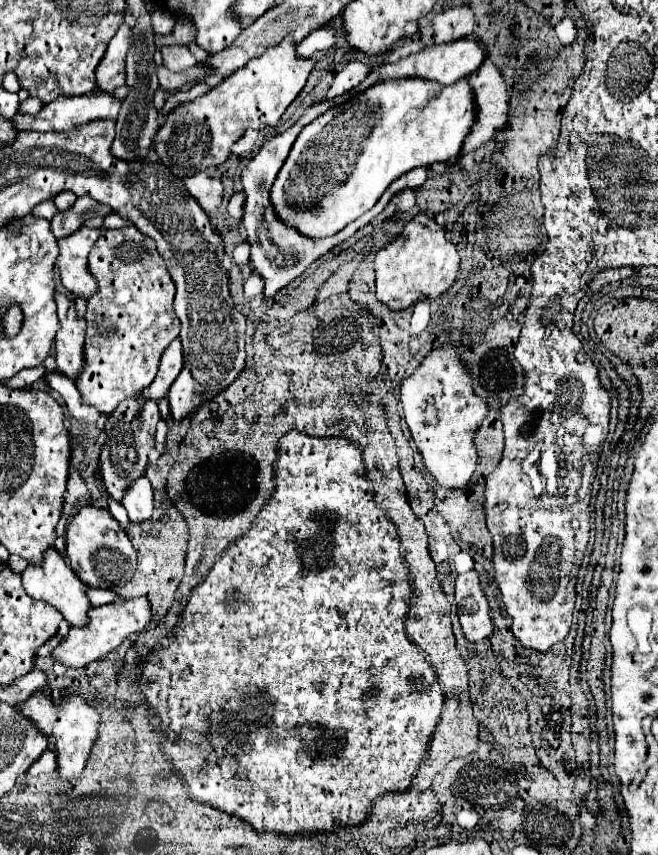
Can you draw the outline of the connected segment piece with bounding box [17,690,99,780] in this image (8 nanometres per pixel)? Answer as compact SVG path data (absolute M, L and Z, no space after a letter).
M45 690L35 692L27 702L17 704L23 714L35 722L35 726L39 726L39 730L45 732L45 736L49 736L53 740L51 748L57 754L57 764L59 764L59 774L63 780L73 780L81 774L81 770L85 768L85 760L91 752L93 740L97 738L97 722L99 722L99 714L85 702L85 698L75 692L69 690L63 694L61 700L51 700L45 698Z

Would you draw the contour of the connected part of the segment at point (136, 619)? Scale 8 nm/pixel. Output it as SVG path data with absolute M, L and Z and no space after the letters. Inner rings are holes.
M143 596L141 598L129 598L129 600L115 600L111 604L91 608L87 624L81 628L71 626L67 638L63 638L59 642L59 646L51 652L51 658L55 662L65 664L67 668L83 668L89 662L97 660L99 656L117 648L129 634L141 632L149 620L151 620L151 606L149 606L149 600Z

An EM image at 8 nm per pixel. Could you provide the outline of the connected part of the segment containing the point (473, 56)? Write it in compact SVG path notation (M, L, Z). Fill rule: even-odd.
M461 38L461 40L453 40L453 42L443 42L443 44L433 44L429 48L423 48L415 54L409 54L405 58L401 58L399 62L387 62L387 64L381 64L381 74L371 70L367 80L365 80L365 86L371 86L373 78L379 80L387 80L387 78L395 78L395 76L419 76L419 78L427 78L427 80L435 80L439 84L453 84L455 80L463 78L463 76L469 76L471 72L475 72L481 62L485 58L485 50L479 46L477 40L471 40L471 38Z

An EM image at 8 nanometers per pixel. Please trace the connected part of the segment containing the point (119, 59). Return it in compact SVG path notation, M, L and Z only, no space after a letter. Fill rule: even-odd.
M121 24L117 34L111 38L105 56L101 58L95 78L97 78L97 88L103 88L105 92L113 92L115 88L125 84L125 54L133 42L133 32L129 24Z

